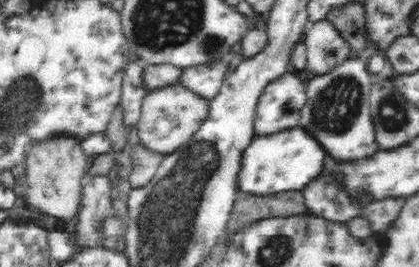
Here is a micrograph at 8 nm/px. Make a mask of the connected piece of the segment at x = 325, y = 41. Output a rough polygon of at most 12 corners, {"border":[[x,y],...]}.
{"border":[[328,19],[310,23],[302,41],[308,69],[328,73],[351,57]]}

